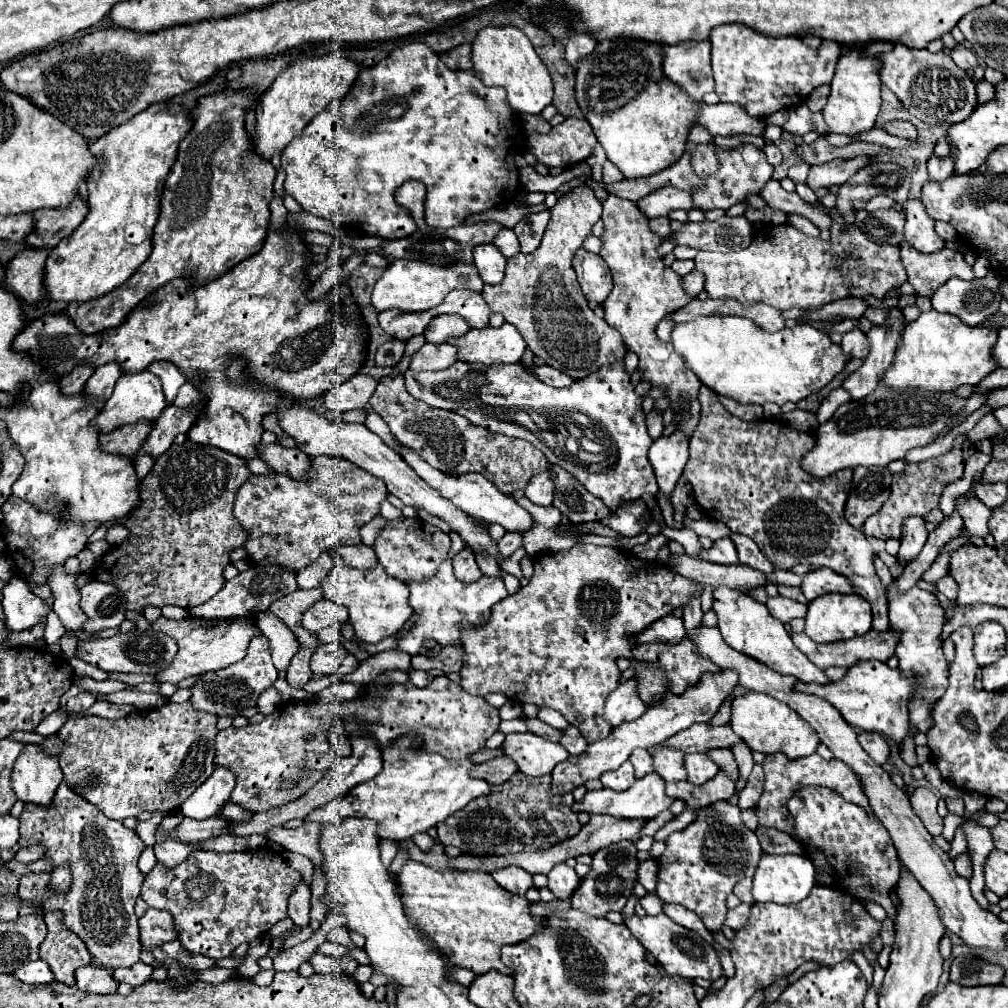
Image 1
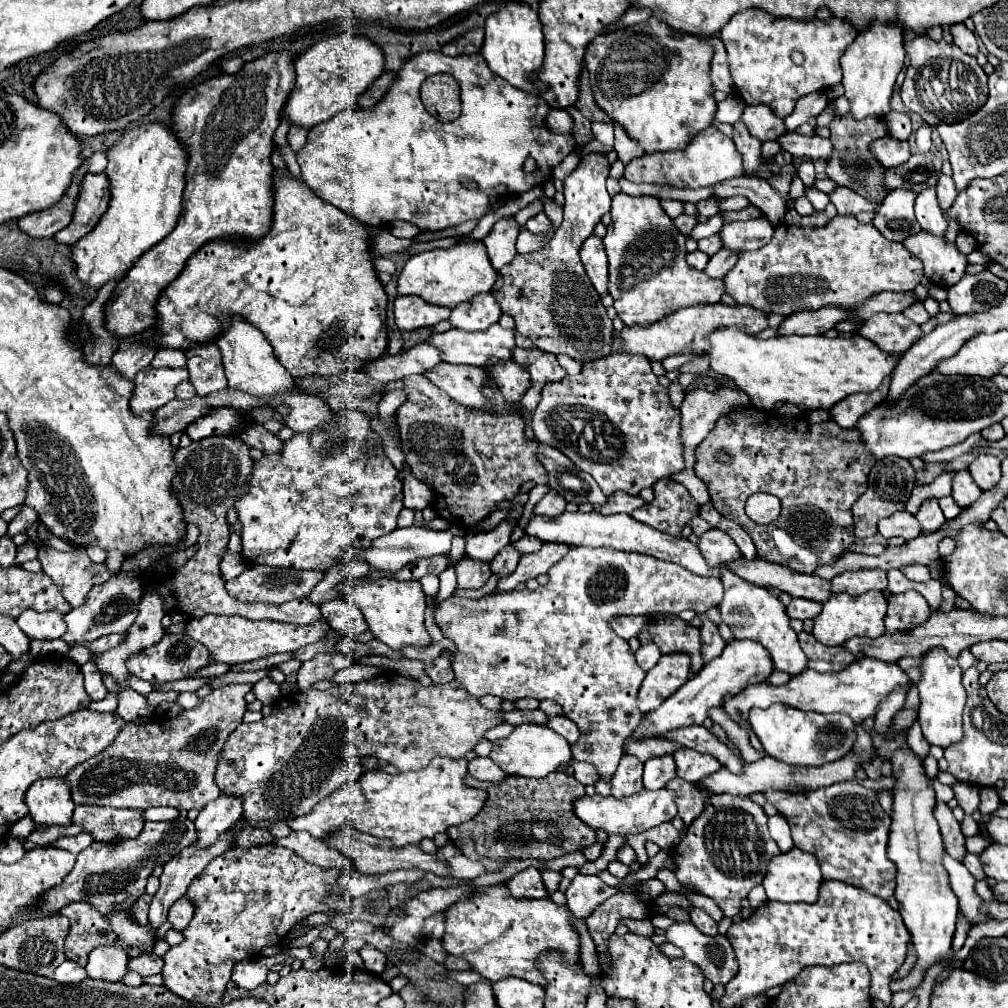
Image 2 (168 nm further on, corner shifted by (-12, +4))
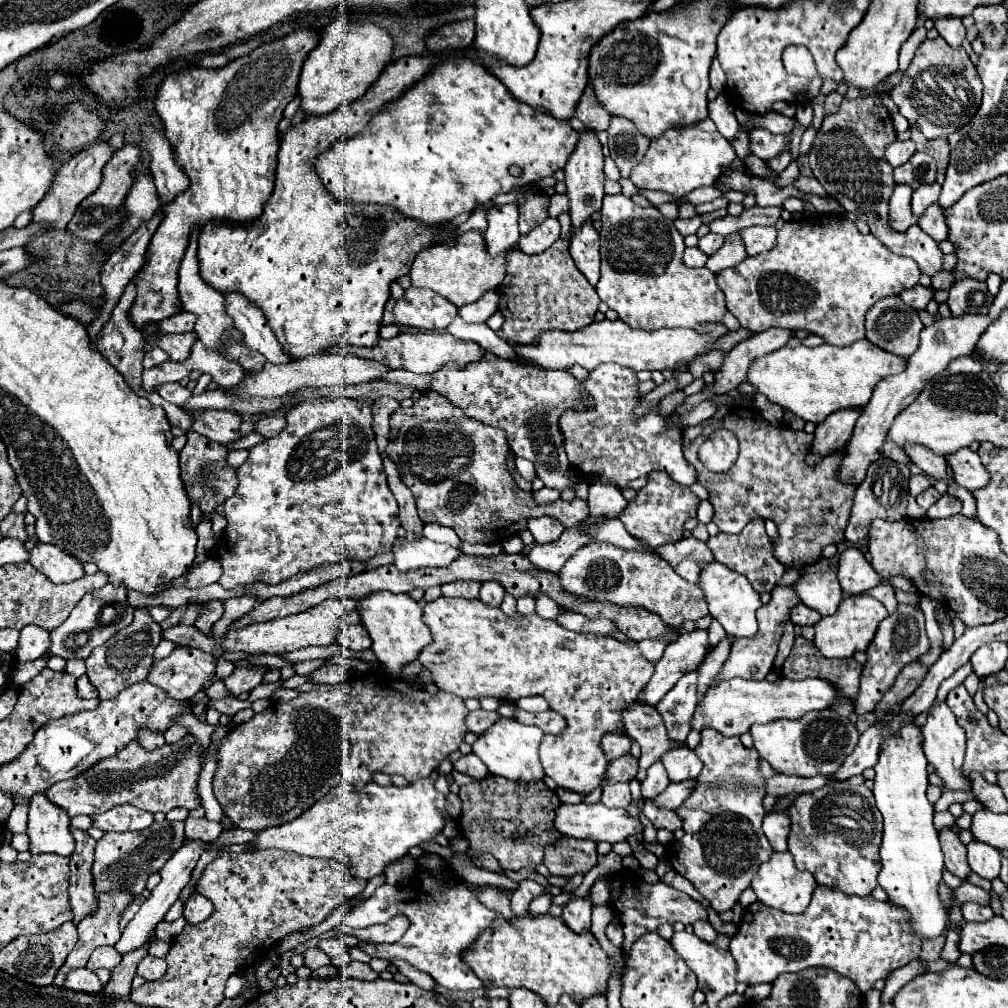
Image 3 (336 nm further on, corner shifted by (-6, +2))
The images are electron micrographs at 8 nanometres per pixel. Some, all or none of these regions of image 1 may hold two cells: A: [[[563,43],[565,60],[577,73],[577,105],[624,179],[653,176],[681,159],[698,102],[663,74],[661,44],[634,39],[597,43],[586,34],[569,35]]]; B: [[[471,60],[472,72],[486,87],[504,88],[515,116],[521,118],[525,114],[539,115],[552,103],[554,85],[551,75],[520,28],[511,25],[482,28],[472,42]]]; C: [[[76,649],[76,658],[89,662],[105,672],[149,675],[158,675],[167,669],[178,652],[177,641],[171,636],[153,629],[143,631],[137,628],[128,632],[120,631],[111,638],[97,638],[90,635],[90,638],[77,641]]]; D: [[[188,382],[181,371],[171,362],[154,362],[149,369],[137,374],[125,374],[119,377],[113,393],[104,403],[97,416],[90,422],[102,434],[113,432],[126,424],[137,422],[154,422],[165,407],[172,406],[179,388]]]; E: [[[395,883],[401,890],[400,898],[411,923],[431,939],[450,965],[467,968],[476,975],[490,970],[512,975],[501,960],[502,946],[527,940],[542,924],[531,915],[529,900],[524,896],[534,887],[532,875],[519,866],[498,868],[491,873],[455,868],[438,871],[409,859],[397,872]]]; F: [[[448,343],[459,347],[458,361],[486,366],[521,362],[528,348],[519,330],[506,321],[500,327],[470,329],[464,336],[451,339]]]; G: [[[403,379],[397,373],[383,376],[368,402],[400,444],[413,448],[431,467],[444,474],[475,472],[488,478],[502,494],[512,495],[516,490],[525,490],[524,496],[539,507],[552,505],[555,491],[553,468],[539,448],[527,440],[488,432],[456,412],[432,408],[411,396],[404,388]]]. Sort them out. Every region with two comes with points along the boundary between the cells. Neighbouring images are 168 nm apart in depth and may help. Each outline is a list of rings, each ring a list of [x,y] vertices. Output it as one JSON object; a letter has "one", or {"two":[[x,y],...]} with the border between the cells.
{"A":{"two":[[598,43],[590,53],[583,56],[577,62],[575,69]]},"B":"one","C":"one","D":{"two":[[148,371],[151,371],[160,380],[162,394],[169,405]]},"E":{"two":[[490,873],[489,875],[500,887],[512,893],[523,895]]},"F":"one","G":{"two":[[550,468],[548,467],[533,475],[526,483],[524,489]]}}

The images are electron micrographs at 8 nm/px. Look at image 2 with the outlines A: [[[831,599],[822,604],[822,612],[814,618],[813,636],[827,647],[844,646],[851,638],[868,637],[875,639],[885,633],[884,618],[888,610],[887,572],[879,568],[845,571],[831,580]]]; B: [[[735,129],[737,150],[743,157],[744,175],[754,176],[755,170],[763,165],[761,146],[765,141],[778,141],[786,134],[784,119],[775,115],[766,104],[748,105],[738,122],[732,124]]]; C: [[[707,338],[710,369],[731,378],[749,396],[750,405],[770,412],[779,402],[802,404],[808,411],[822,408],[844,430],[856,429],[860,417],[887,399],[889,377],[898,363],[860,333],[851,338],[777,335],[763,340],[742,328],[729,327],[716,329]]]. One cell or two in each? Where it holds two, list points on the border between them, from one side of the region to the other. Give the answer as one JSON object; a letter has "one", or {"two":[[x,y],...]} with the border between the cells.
{"A":{"two":[[885,592],[879,589],[871,589],[859,595],[846,592],[833,594]]},"B":{"two":[[740,118],[747,130],[762,142]]},"C":{"two":[[888,378],[873,391],[851,393],[828,410]]}}

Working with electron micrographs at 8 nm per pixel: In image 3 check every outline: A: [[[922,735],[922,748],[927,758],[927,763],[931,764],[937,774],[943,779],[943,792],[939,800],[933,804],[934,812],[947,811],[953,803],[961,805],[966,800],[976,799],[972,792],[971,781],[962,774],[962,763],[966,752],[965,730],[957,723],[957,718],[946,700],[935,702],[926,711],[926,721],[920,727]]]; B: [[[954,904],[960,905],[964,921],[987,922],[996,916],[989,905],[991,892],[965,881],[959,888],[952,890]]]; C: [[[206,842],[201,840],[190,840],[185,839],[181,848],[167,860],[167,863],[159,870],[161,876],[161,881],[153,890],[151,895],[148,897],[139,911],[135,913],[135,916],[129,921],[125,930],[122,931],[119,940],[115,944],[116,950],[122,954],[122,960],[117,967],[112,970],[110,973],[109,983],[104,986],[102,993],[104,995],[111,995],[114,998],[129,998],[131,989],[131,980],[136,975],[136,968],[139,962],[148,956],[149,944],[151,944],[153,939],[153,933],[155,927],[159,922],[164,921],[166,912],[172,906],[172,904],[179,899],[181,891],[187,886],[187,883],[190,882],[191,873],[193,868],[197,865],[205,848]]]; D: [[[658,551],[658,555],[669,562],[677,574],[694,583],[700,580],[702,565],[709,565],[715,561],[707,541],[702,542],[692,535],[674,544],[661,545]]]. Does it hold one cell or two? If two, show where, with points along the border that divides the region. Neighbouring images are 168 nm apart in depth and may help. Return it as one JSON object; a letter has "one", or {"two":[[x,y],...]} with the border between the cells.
{"A":{"two":[[943,789],[957,790],[971,791]]},"B":{"two":[[960,905],[964,901],[974,901],[982,905],[988,905]]},"C":{"two":[[152,936],[141,945],[126,951],[122,955]]},"D":"one"}

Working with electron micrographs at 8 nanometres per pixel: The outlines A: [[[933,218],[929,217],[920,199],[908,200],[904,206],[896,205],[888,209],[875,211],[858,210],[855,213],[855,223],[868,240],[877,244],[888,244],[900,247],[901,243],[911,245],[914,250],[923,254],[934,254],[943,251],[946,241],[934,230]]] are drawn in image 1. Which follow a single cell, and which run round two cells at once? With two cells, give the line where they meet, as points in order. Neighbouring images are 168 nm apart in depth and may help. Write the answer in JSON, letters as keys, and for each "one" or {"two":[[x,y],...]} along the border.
{"A":{"two":[[903,206],[905,218],[902,242]]}}

